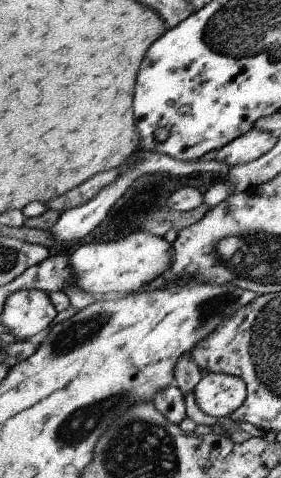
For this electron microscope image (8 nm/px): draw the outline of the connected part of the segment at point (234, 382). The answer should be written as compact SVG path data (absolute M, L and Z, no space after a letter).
M206 373L192 388L192 398L201 412L212 418L229 416L244 402L246 386L234 375Z

